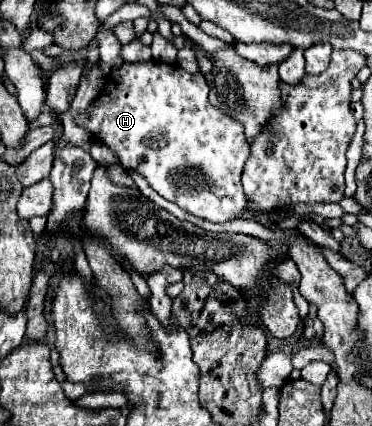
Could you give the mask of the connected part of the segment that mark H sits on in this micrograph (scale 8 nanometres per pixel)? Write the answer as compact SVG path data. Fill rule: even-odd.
M157 60L147 62L123 62L109 74L99 98L75 116L75 124L87 129L99 142L109 146L123 170L141 174L147 184L165 200L177 204L197 218L211 222L227 222L237 218L247 204L247 196L241 188L243 162L249 156L249 144L243 134L243 126L233 118L227 118L219 108L213 108L209 98L209 86L203 74L189 74L179 64L167 64Z

